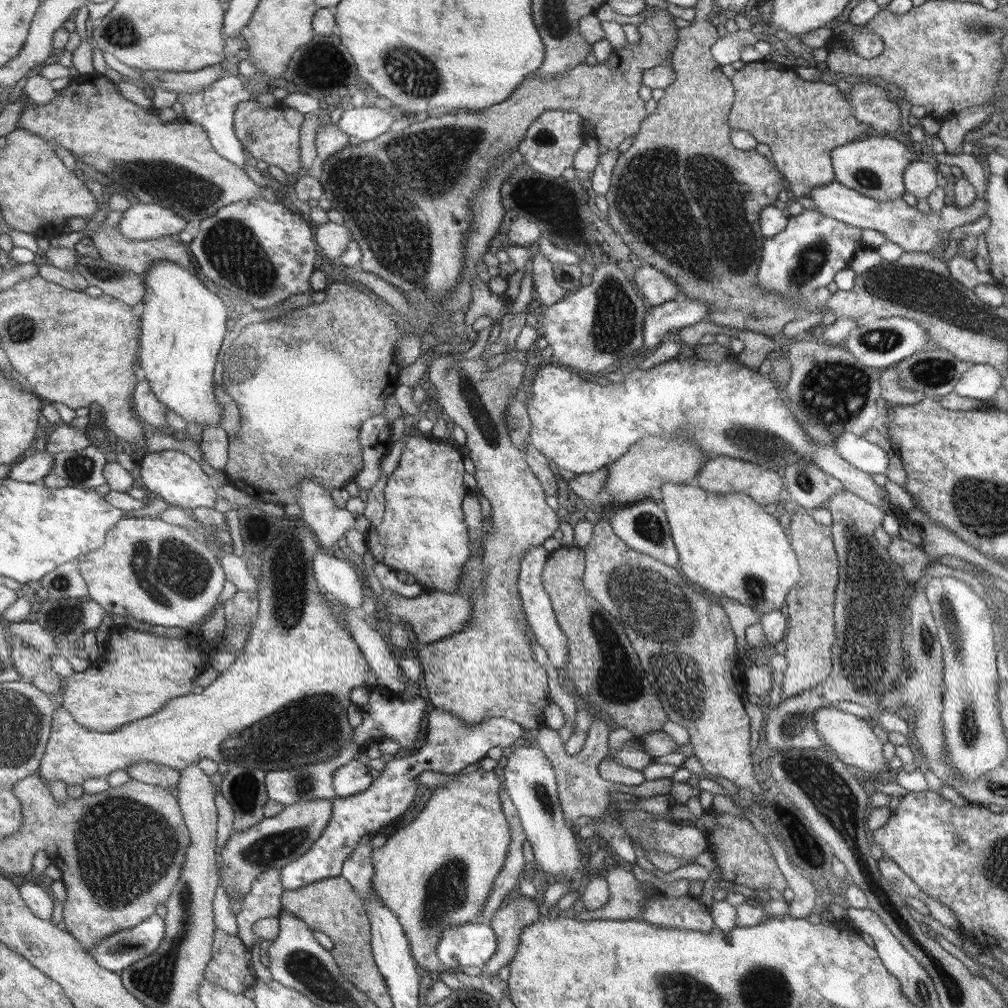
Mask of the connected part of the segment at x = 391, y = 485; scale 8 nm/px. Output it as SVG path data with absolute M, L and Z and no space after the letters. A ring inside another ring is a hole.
M409 433L406 437L403 452L396 468L387 477L383 488L385 498L383 516L377 527L372 527L366 534L367 552L373 561L389 569L407 572L425 592L454 592L454 586L460 577L460 570L465 568L471 551L468 548L468 528L461 514L461 500L464 502L465 488L461 482L463 466L461 454L441 441L431 442L425 437Z

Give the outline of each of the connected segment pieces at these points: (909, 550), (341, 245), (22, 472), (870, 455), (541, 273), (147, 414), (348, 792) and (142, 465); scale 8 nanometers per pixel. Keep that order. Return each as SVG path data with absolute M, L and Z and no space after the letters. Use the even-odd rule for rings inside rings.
M899 534L890 536L886 552L904 571L905 580L915 583L922 576L922 570L929 562L927 554L922 548L909 544L901 539Z
M327 221L315 225L316 243L319 253L336 261L337 257L346 249L350 241L350 232L343 224Z
M44 449L41 453L30 452L9 470L10 477L15 481L25 483L43 482L54 469L52 452Z
M839 433L832 442L837 454L857 470L865 474L885 474L887 466L887 455L883 449L869 444L863 437L853 433Z
M531 249L531 261L529 262L528 269L533 280L533 286L535 286L535 291L539 295L537 298L541 300L543 307L548 307L561 299L565 299L563 296L565 290L552 277L552 265L539 251L533 253Z
M139 378L137 380L132 392L132 399L134 402L134 409L147 424L163 432L169 432L169 428L166 426L166 422L163 418L167 408L155 398L147 379Z
M349 760L333 774L333 786L336 797L343 798L360 793L371 785L374 778L369 776L369 770L359 762Z
M164 450L143 455L136 464L139 465L139 474L145 491L154 498L162 499L169 506L179 507L185 512L201 508L213 509L217 494L211 486L211 480L188 455L177 450Z

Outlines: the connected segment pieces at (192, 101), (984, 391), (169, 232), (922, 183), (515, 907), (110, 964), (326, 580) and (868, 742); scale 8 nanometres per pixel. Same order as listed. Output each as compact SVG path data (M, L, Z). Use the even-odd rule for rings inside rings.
M229 74L221 76L215 84L209 89L199 93L176 95L176 100L181 103L183 109L184 120L189 123L204 126L209 142L212 144L213 151L221 158L233 163L237 168L243 170L247 163L248 155L244 151L239 140L235 138L233 132L233 109L238 102L248 101L254 102L257 94L252 94L251 87L246 81Z
M972 364L962 374L952 392L967 398L990 399L1002 386L1000 374L988 364Z
M137 203L122 213L117 225L123 236L141 241L177 236L186 223L179 214L163 206Z
M923 159L910 162L903 172L904 192L913 194L915 198L927 198L935 187L937 172L931 167L931 161Z
M519 896L501 905L487 922L494 932L496 947L487 959L480 976L493 977L503 966L511 963L519 942L521 928L535 922L539 916L539 903L528 897Z
M156 914L131 929L121 930L104 938L87 950L99 966L119 974L140 958L151 954L164 935L164 920Z
M320 550L313 554L312 571L313 578L321 590L327 591L350 609L359 607L363 582L359 582L359 576L345 561L339 561Z
M835 705L816 708L812 712L812 721L815 722L817 734L820 734L821 740L825 742L826 749L856 772L877 773L886 767L884 758L881 758L881 742L871 732L868 722L838 709Z

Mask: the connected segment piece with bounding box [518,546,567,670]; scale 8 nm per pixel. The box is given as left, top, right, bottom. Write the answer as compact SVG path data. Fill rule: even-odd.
M543 546L529 549L525 553L525 557L521 559L520 574L518 574L518 595L522 602L522 609L526 614L525 622L529 622L529 628L533 632L537 644L545 650L551 665L555 669L561 670L567 660L565 635L561 633L560 624L557 623L555 612L552 610L551 599L540 581L540 574L544 570L545 562L548 561L548 554Z

